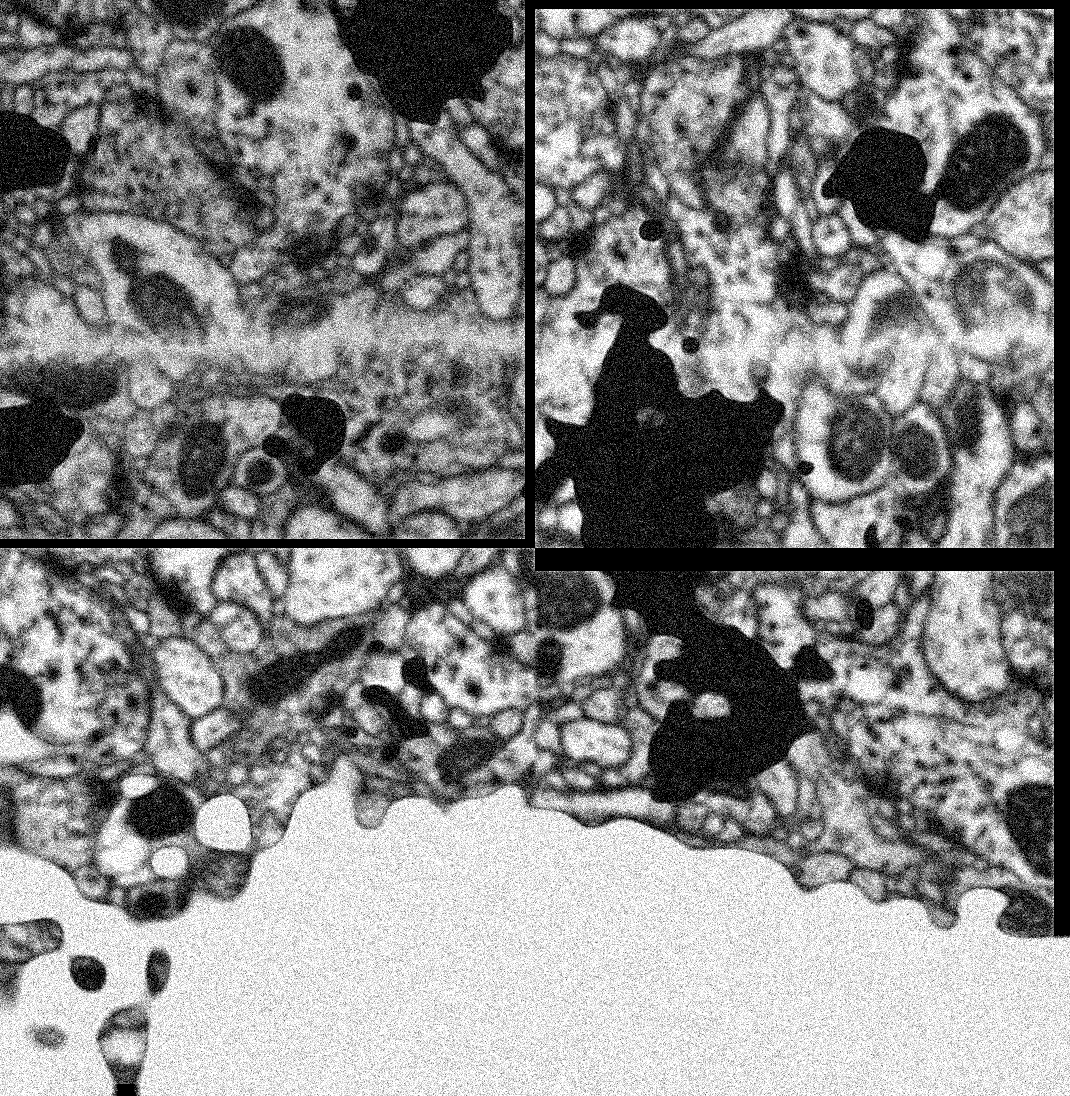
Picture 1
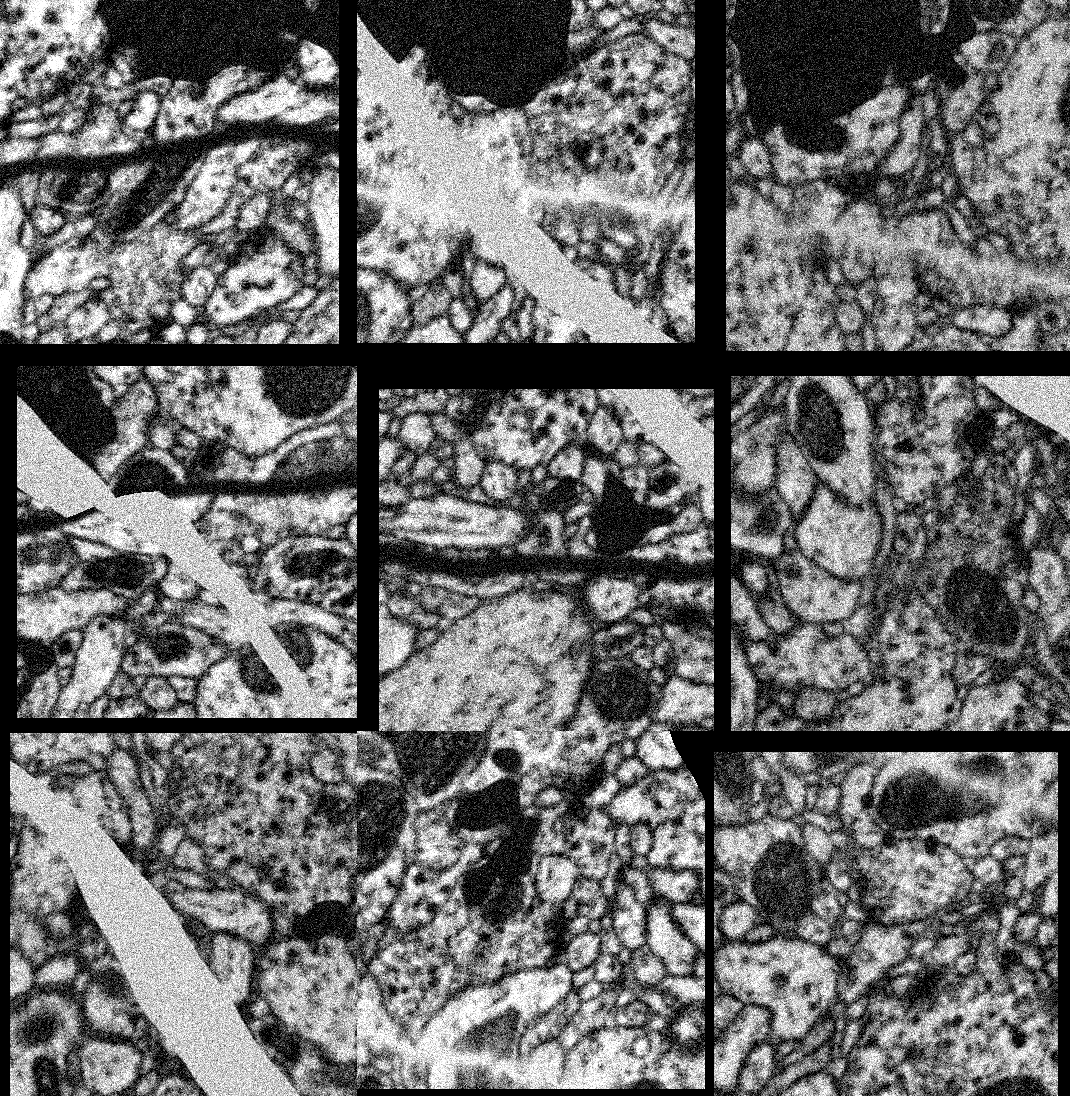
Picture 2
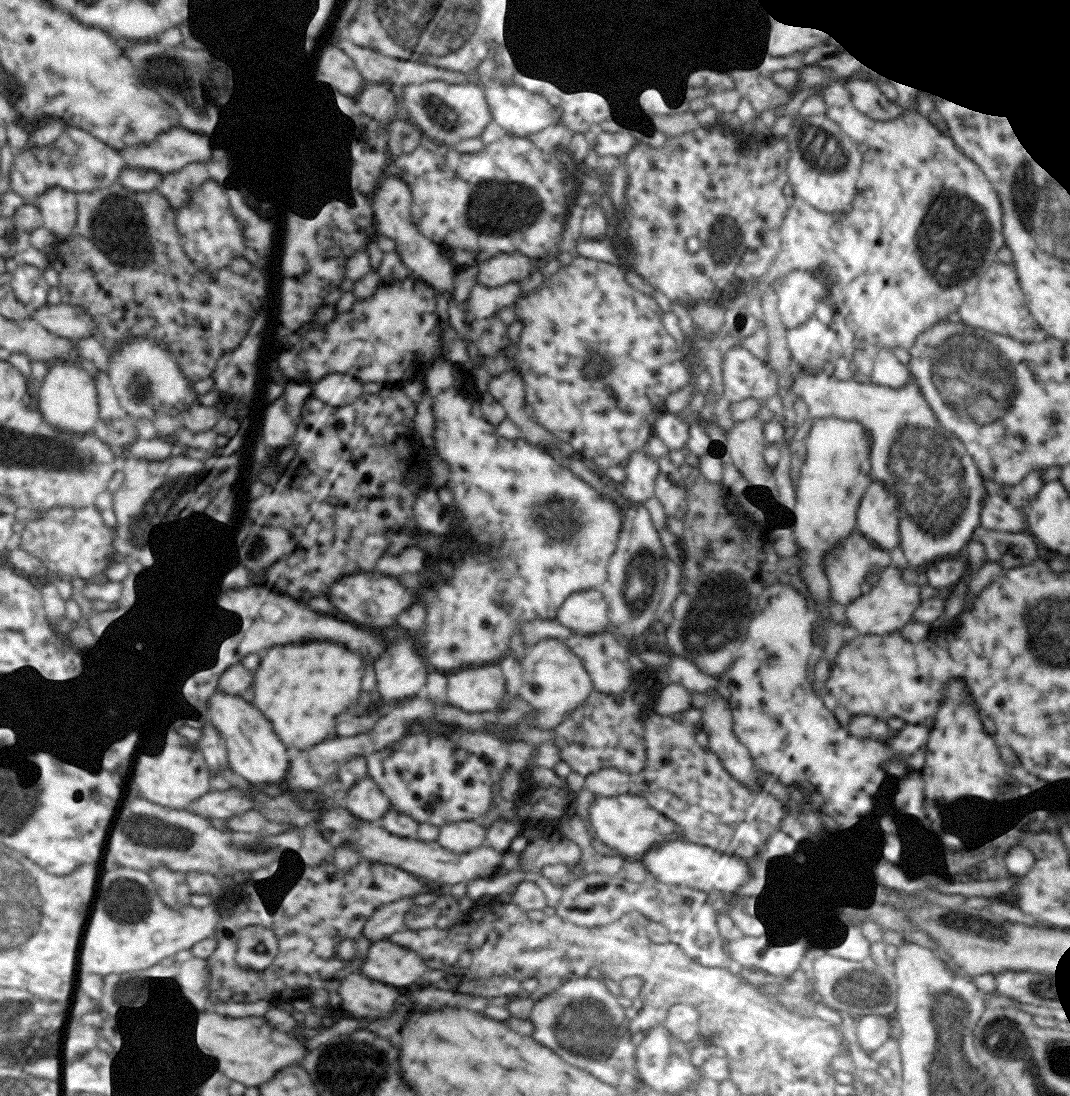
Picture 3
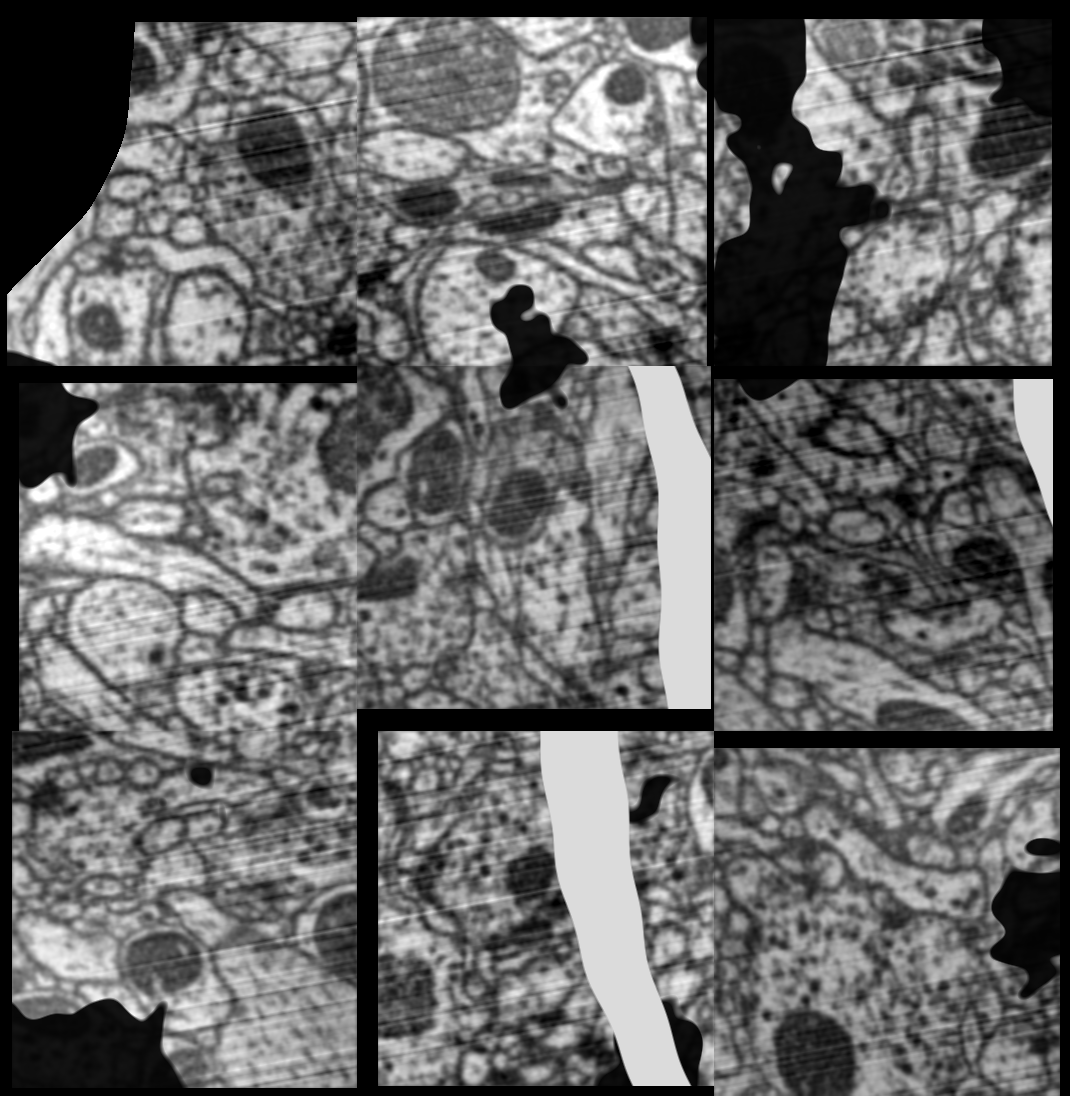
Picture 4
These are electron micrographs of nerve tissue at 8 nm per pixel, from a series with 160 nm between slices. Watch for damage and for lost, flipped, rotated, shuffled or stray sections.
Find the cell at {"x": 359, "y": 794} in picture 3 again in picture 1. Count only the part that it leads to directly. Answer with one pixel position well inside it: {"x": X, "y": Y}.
{"x": 384, "y": 675}

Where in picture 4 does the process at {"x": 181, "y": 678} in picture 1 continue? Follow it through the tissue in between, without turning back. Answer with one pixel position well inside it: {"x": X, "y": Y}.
{"x": 1012, "y": 1060}

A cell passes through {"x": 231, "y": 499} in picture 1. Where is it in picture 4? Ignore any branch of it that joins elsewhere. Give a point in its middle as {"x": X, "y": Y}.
{"x": 42, "y": 490}

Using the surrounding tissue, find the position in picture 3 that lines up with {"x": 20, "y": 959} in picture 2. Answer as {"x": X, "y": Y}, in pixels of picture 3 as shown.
{"x": 565, "y": 590}

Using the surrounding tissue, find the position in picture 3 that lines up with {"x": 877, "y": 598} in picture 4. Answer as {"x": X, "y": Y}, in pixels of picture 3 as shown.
{"x": 765, "y": 1036}

